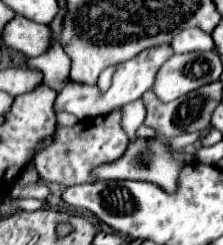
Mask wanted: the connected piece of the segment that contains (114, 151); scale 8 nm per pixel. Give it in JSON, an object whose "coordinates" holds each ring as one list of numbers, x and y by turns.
{"coordinates":[[111,112,111,114,98,117,96,122,93,122,93,118,89,118,89,120,76,123,71,128,59,125,55,144,49,146,47,150,43,150,41,154,37,154,37,158,35,158,35,168,41,176,41,180,57,182,63,186,95,182,91,172,101,164,119,160,121,154,125,154,125,150,127,150,129,140,125,138,125,132,121,130,119,120,121,120,119,114]]}

